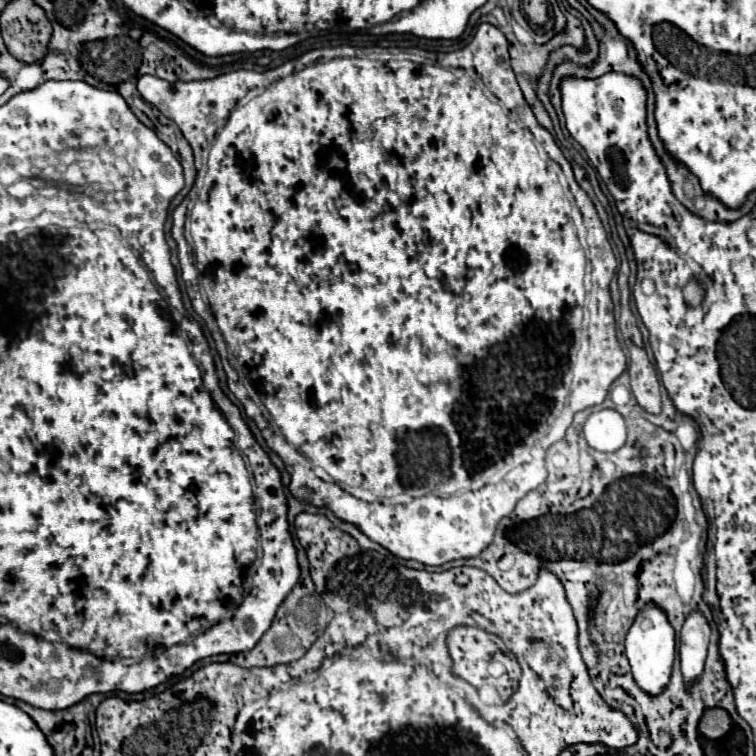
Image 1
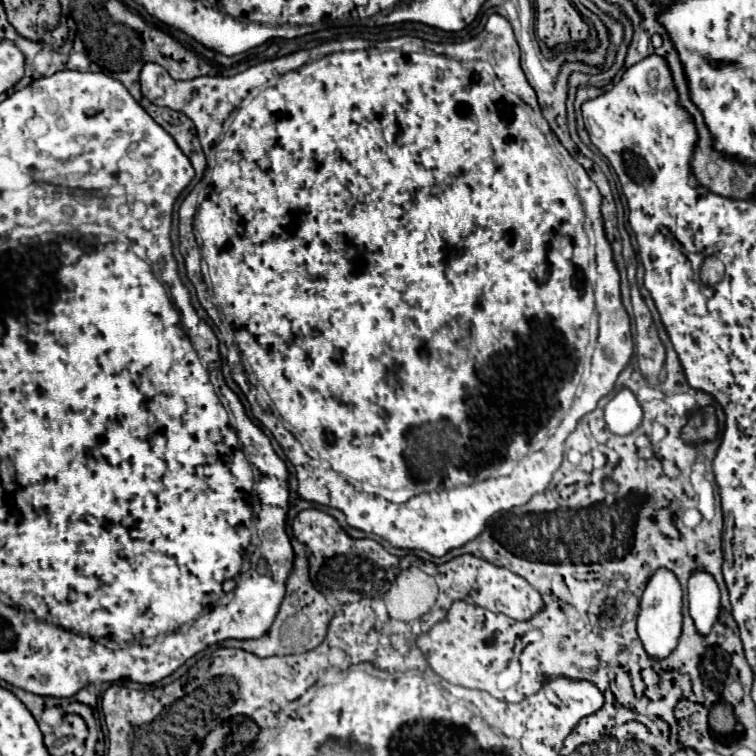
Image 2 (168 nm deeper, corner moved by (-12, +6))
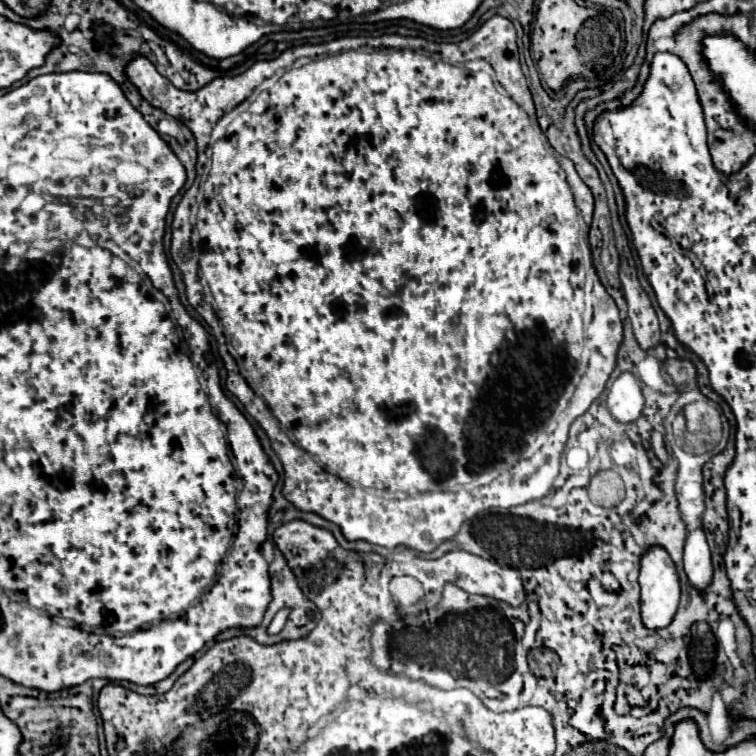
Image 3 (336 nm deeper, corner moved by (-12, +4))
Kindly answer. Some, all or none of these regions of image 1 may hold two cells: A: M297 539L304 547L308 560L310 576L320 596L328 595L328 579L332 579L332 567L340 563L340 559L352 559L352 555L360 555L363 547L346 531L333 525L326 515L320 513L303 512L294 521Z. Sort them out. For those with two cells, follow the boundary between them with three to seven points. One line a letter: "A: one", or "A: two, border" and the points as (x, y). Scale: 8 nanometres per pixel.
A: one

